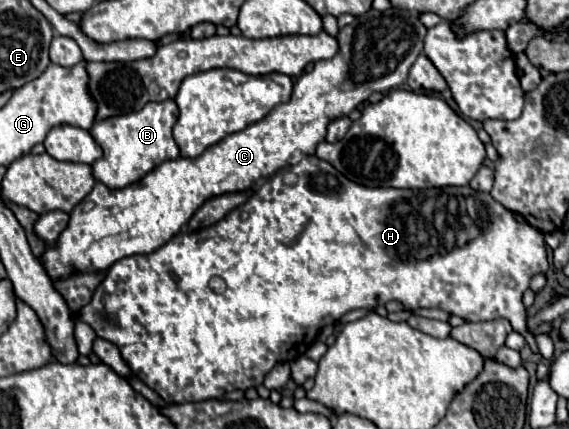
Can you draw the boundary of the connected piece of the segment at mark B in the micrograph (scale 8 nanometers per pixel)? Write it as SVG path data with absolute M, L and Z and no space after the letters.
M166 99L160 103L148 103L144 109L136 113L96 121L90 133L102 147L104 155L92 165L94 177L112 189L122 189L142 179L142 175L148 175L162 161L176 159L180 155L180 149L172 137L172 127L176 119L178 105L174 99Z

